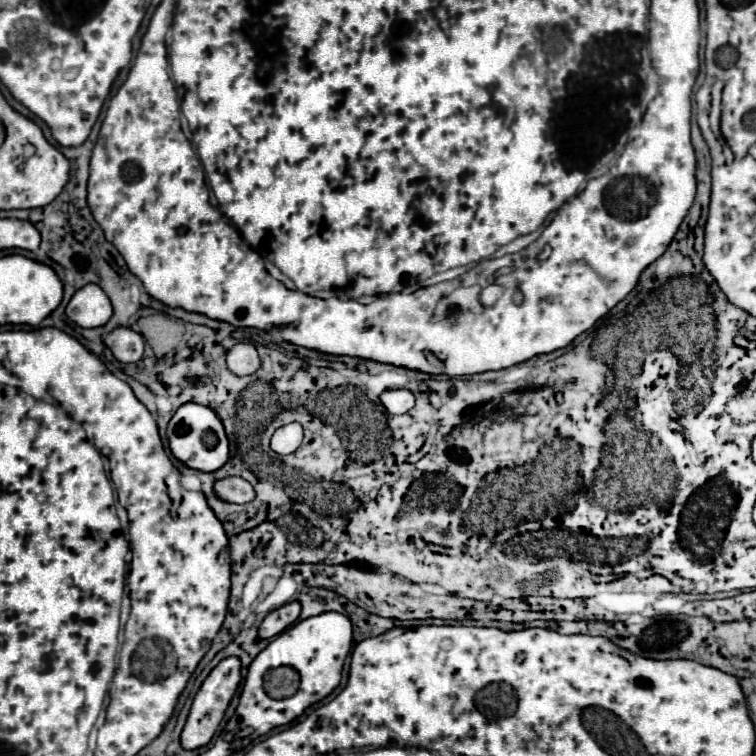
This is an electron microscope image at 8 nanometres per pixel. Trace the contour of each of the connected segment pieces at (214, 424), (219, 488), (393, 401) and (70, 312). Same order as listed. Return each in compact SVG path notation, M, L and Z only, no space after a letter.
M195 402L183 404L173 414L167 426L167 440L169 440L169 448L173 456L179 462L183 462L187 468L193 468L193 470L215 472L229 460L229 442L227 442L221 420L217 418L217 414L211 408L195 404Z
M229 476L229 478L217 480L213 492L217 498L231 502L231 504L247 504L255 498L251 484L239 476Z
M405 388L385 390L381 394L381 402L391 414L405 414L415 406L415 396L411 390L405 390Z
M87 284L73 294L65 314L81 328L99 328L111 318L113 310L103 290L97 284Z

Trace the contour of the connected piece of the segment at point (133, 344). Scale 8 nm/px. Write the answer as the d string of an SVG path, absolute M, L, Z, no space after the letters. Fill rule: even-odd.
M119 326L103 336L103 344L113 352L113 356L123 362L139 362L143 358L143 336L131 328Z

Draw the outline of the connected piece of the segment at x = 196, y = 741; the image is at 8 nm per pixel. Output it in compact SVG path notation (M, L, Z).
M229 656L225 660L221 660L213 670L211 674L207 676L207 680L203 682L203 686L199 688L195 700L193 700L193 706L191 706L191 712L189 712L189 718L187 718L187 724L181 732L181 746L185 750L195 750L195 748L201 748L201 746L207 746L219 726L219 722L223 720L223 714L237 690L237 686L242 681L241 677L241 660L237 656Z

